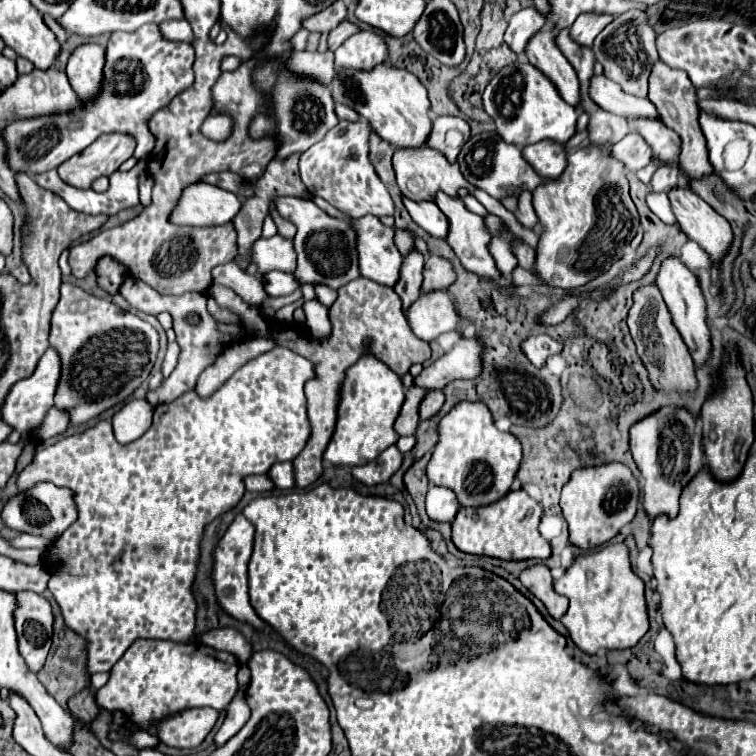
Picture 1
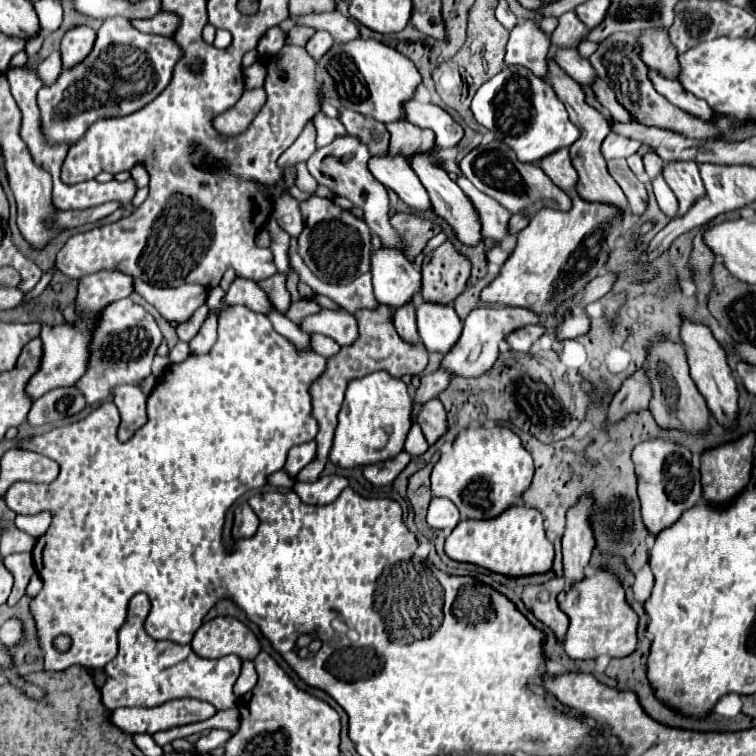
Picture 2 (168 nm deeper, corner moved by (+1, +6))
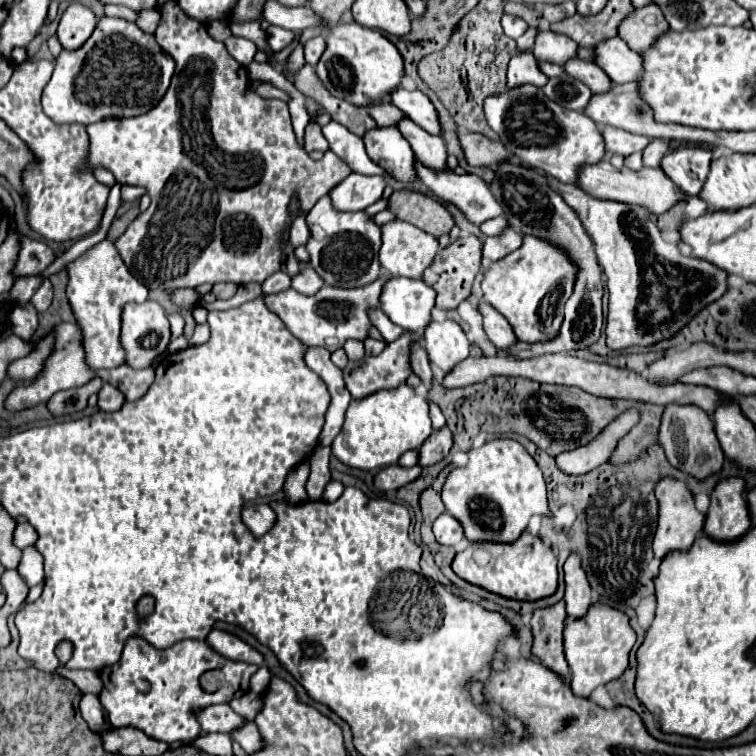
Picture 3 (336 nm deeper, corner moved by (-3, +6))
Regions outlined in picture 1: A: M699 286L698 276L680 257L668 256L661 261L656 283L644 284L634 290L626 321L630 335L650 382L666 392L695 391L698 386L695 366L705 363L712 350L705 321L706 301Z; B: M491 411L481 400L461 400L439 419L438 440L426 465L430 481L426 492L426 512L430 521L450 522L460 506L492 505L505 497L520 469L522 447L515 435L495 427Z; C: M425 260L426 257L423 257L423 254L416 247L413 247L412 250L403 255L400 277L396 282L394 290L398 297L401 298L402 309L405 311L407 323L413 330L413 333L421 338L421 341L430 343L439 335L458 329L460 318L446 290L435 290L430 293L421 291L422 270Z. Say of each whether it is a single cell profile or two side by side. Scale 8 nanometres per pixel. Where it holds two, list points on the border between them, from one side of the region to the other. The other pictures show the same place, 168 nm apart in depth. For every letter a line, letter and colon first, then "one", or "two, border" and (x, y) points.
A: two, border (656, 283), (673, 324), (696, 364)
B: two, border (430, 485), (444, 485), (449, 488), (456, 495), (460, 505)
C: two, border (420, 290), (419, 295), (406, 311)

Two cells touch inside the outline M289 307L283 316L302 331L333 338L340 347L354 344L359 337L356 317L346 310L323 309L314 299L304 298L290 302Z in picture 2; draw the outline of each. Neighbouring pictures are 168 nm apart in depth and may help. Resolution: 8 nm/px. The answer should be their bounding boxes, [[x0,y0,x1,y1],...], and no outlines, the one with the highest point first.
[[283,299,323,327],[300,309,359,347]]

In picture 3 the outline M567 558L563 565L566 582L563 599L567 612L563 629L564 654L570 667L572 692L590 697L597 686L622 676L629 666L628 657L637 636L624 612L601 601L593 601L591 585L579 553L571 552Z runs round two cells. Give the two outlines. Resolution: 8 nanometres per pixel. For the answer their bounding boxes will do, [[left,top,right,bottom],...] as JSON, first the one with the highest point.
[[564,552,593,618],[564,601,637,697]]

